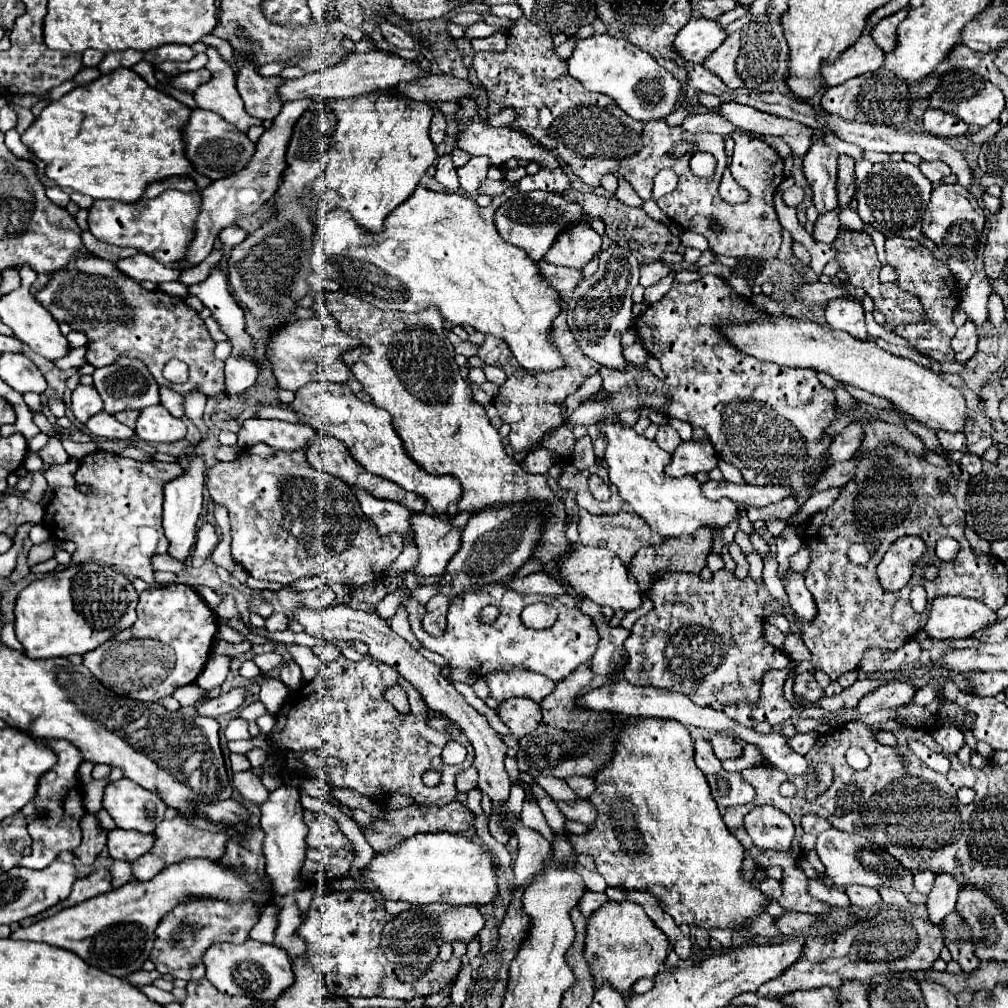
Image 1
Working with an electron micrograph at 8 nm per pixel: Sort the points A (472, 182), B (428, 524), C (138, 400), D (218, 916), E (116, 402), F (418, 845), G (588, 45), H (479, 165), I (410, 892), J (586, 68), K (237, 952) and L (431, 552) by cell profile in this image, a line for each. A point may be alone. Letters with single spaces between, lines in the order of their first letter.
A H
B L
C E
D
F I
G J
K

